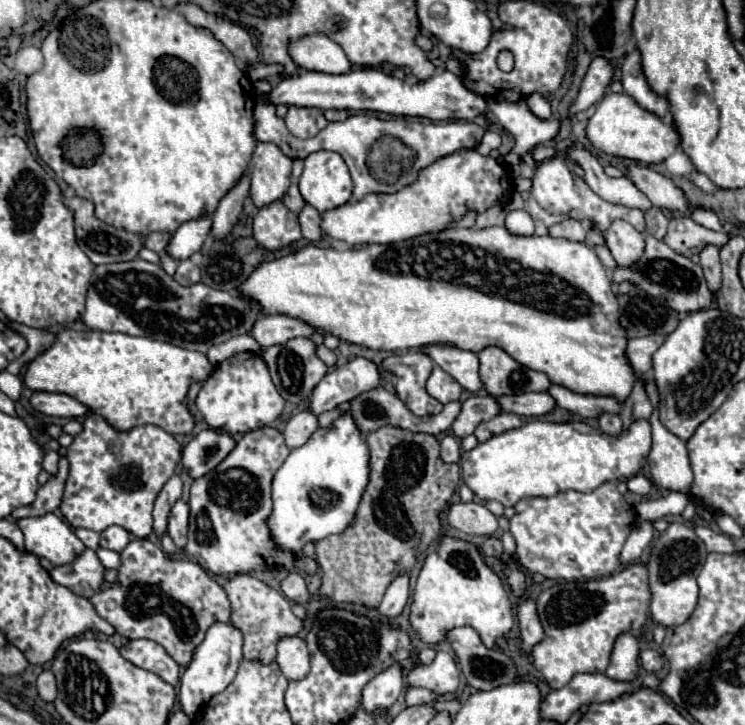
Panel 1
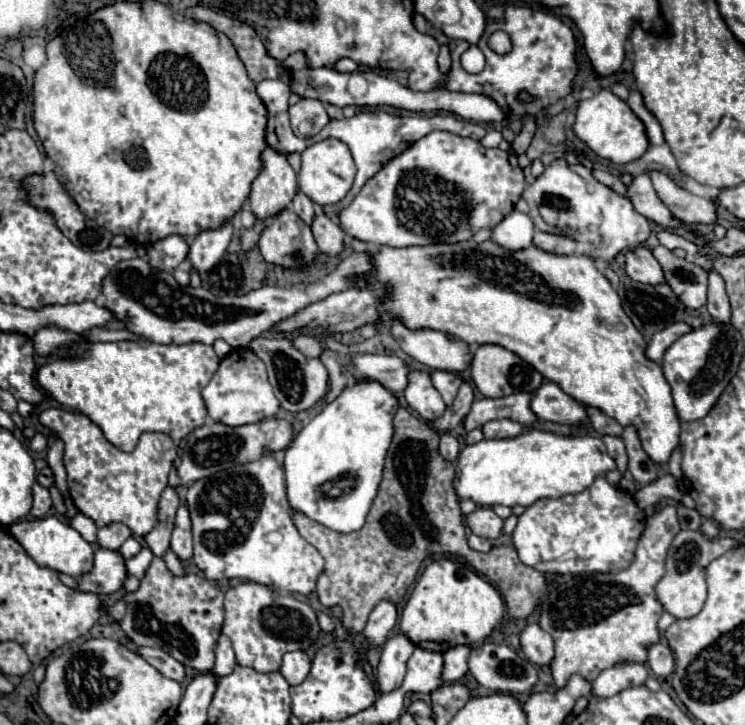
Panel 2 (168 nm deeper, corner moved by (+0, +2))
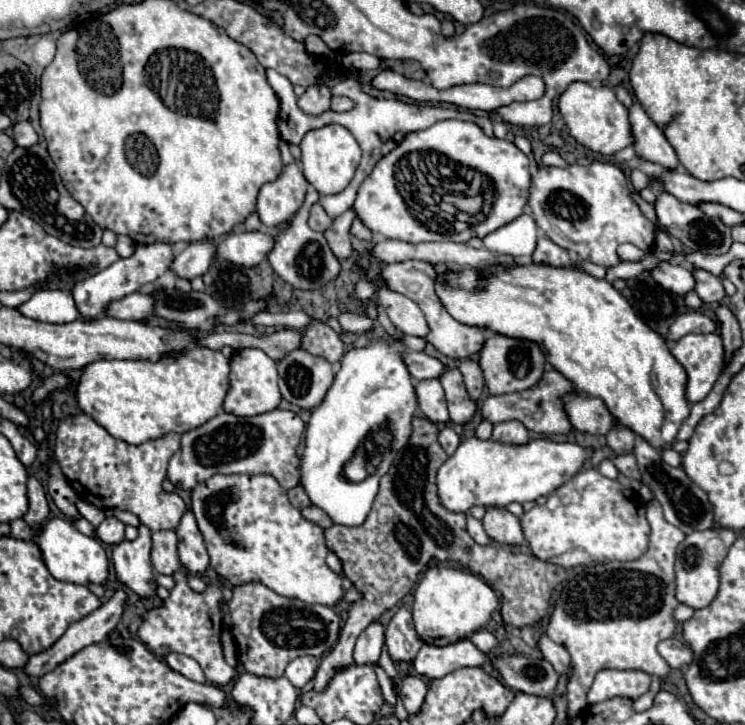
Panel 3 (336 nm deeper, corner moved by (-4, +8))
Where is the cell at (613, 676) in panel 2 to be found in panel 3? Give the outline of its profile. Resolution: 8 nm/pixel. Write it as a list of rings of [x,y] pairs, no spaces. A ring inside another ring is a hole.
[[[601,670],[587,694],[587,704],[605,702],[611,698],[637,700],[649,690],[651,676],[641,670]]]

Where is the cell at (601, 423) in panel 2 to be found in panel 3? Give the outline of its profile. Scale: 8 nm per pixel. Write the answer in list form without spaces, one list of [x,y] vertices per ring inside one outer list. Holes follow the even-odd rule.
[[[617,424],[605,438],[607,438],[607,446],[609,446],[613,452],[617,452],[617,454],[633,452],[635,434],[633,434],[629,428],[625,428],[625,426]]]

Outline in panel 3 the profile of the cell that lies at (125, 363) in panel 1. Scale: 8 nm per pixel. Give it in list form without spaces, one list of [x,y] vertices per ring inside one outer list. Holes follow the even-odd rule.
[[[209,348],[185,350],[175,358],[163,356],[157,364],[149,360],[99,360],[83,370],[83,376],[77,384],[77,402],[81,410],[101,424],[111,436],[121,438],[127,444],[143,444],[169,432],[183,434],[187,430],[199,428],[217,416],[229,390],[229,372],[229,360],[221,352]]]

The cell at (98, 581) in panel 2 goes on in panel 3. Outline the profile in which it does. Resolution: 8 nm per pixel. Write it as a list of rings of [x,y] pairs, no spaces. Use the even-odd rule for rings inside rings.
[[[139,526],[139,536],[133,542],[113,546],[113,566],[117,580],[131,588],[141,598],[157,596],[155,570],[151,566],[151,530]]]

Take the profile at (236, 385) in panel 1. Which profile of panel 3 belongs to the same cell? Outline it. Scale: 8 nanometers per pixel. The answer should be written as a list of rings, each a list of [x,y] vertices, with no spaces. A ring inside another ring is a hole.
[[[243,348],[231,358],[231,388],[227,392],[223,408],[237,416],[257,416],[271,412],[281,402],[281,392],[277,386],[277,364],[263,350]]]

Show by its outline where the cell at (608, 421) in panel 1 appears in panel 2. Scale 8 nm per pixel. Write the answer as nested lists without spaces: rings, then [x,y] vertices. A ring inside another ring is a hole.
[[[603,436],[601,438],[607,446],[607,452],[617,460],[617,468],[619,472],[627,470],[627,454],[625,454],[625,444],[621,440],[621,436]]]

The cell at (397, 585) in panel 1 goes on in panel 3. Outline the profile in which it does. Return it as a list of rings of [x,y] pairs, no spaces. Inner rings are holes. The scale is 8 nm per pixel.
[[[379,622],[369,624],[363,634],[357,638],[355,650],[353,650],[353,664],[355,666],[365,666],[365,664],[377,664],[381,646],[385,642],[385,628]]]

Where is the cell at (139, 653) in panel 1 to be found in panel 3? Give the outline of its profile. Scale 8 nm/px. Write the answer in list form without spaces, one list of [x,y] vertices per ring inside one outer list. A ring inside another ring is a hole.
[[[169,654],[169,656],[165,658],[165,662],[169,664],[171,670],[183,674],[185,678],[189,678],[189,680],[193,680],[193,682],[199,682],[199,684],[205,684],[205,682],[207,682],[205,676],[203,676],[201,666],[199,666],[193,658],[189,658],[189,656],[183,656],[183,654]]]

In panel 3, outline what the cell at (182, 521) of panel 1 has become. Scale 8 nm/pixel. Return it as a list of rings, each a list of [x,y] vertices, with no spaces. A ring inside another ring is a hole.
[[[187,512],[181,518],[181,524],[177,528],[177,536],[179,536],[179,560],[181,560],[183,568],[189,574],[205,572],[209,566],[209,554],[205,550],[203,536],[201,536],[195,516],[191,512]]]

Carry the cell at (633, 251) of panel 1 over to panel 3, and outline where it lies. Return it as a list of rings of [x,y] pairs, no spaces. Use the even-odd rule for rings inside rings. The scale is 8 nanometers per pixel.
[[[661,262],[657,268],[651,270],[651,276],[657,284],[661,284],[665,290],[675,292],[679,296],[687,296],[695,288],[693,274],[683,266],[673,266],[669,262]]]

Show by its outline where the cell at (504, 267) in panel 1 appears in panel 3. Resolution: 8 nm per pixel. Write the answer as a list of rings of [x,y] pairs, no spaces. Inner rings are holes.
[[[533,262],[519,264],[511,270],[503,266],[489,268],[491,274],[487,280],[481,280],[475,270],[451,270],[443,264],[437,266],[437,272],[441,274],[437,280],[437,294],[455,320],[489,328],[511,338],[535,340],[547,350],[545,356],[555,370],[569,378],[581,394],[601,398],[623,426],[643,436],[657,450],[675,440],[679,426],[689,414],[689,402],[685,398],[687,374],[683,374],[683,366],[675,362],[665,338],[637,318],[631,304],[613,288],[613,284],[577,268],[553,268]]]

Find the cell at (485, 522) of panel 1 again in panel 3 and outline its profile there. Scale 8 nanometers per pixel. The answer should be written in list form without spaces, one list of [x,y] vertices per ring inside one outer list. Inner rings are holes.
[[[487,508],[483,526],[489,538],[493,538],[499,544],[509,544],[509,546],[527,544],[519,518],[513,516],[507,508]]]

